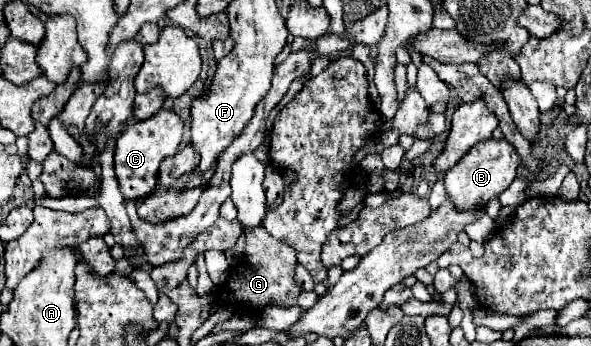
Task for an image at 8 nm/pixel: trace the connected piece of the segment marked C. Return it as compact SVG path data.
M159 110L145 122L129 122L115 142L115 174L125 200L141 200L155 190L157 170L165 156L177 154L181 142L183 122L173 110Z

